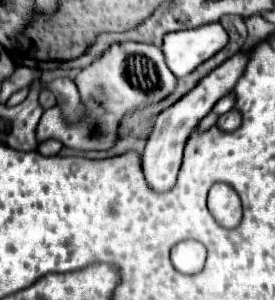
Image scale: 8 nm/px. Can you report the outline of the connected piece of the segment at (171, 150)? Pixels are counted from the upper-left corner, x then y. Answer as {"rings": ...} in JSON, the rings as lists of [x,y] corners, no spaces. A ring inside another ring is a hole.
{"rings":[[[241,51],[235,57],[227,59],[221,67],[217,67],[217,71],[211,71],[205,79],[201,79],[201,83],[193,91],[189,91],[189,95],[185,95],[179,103],[175,103],[173,107],[169,107],[155,119],[155,129],[147,139],[147,147],[145,147],[145,155],[143,155],[145,181],[155,193],[167,193],[175,187],[177,173],[179,173],[181,159],[183,159],[183,147],[185,147],[185,141],[187,141],[193,125],[197,125],[211,111],[211,107],[233,89],[233,85],[237,83],[237,79],[241,77],[241,73],[245,69],[247,55],[249,55],[249,51]]]}

